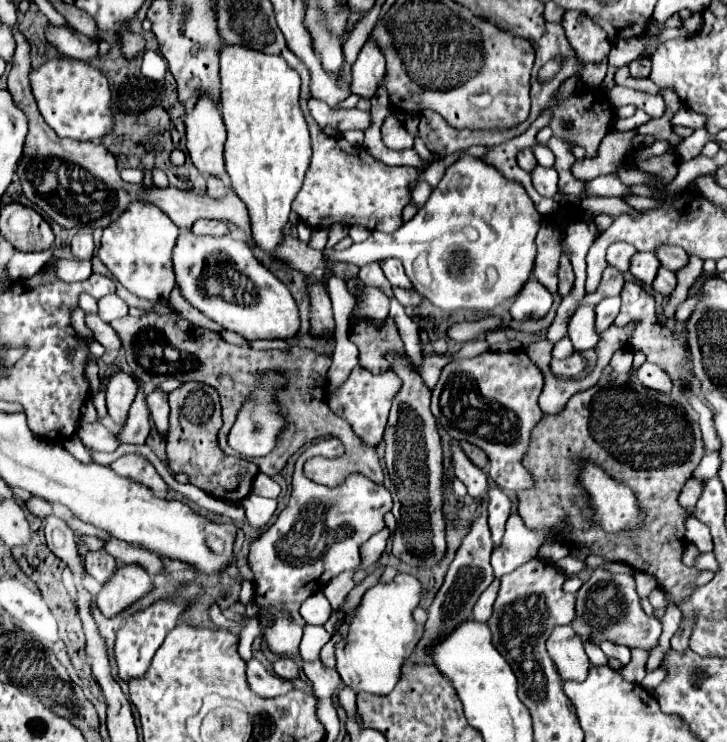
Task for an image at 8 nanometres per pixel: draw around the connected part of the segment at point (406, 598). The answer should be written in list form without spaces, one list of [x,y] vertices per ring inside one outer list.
[[[398,572],[390,584],[376,584],[374,588],[370,588],[366,592],[362,604],[356,610],[356,616],[352,618],[352,622],[348,626],[346,638],[334,646],[336,648],[336,662],[338,662],[336,670],[342,678],[342,682],[354,690],[354,694],[370,692],[370,694],[386,696],[392,692],[392,688],[400,680],[400,668],[402,668],[404,660],[410,658],[416,644],[424,636],[424,626],[418,626],[412,618],[412,612],[420,606],[420,600],[422,600],[420,580],[416,576],[404,574],[404,572]]]

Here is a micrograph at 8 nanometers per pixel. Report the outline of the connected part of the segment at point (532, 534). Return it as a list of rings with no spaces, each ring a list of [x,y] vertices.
[[[512,512],[506,524],[506,534],[502,538],[502,544],[494,548],[492,552],[492,568],[494,576],[502,578],[504,574],[520,568],[528,560],[536,558],[540,544],[550,536],[550,532],[544,530],[530,530],[520,520],[518,512]]]

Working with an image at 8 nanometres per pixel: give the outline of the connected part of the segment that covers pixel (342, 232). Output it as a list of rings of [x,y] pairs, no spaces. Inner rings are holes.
[[[332,224],[330,232],[328,232],[328,244],[326,244],[326,248],[332,248],[344,236],[348,236],[348,226],[344,226],[344,224]]]

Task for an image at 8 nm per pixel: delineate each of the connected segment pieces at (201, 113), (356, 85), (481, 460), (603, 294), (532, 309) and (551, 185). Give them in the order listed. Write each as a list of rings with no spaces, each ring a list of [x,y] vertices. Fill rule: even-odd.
[[[202,94],[196,104],[184,116],[186,124],[186,150],[194,162],[194,166],[208,176],[218,176],[226,180],[224,170],[224,142],[226,128],[218,110],[218,104]]]
[[[366,42],[352,66],[352,92],[362,98],[372,98],[376,94],[378,82],[384,76],[384,56],[374,42]]]
[[[462,440],[460,442],[460,446],[462,446],[462,450],[464,450],[464,454],[478,466],[478,468],[484,468],[486,464],[488,464],[488,458],[484,456],[484,452],[480,450],[480,448],[476,448],[474,444],[468,444],[466,440]]]
[[[607,266],[596,291],[586,294],[578,306],[596,306],[596,304],[600,304],[600,300],[604,300],[608,296],[618,296],[622,292],[622,286],[624,286],[622,274],[616,268]]]
[[[530,278],[516,296],[510,314],[514,320],[540,320],[550,312],[552,300],[552,294],[540,282]]]
[[[536,166],[532,170],[532,184],[542,196],[554,196],[558,192],[558,172],[554,168]]]

